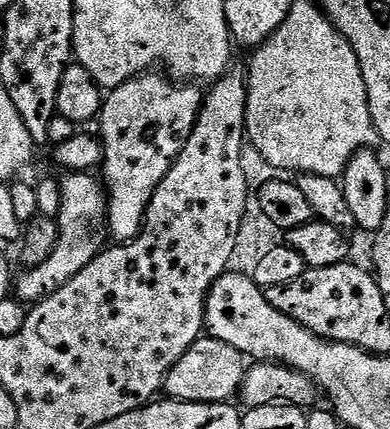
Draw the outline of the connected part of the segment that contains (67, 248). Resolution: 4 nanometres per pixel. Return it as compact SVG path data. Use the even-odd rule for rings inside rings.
M67 172L65 176L60 181L62 206L57 216L60 236L52 255L48 255L44 263L35 269L26 269L19 281L17 278L16 297L23 303L37 303L60 291L64 283L80 275L80 271L84 271L84 267L88 267L88 263L98 257L108 241L108 198L103 182L93 172Z

